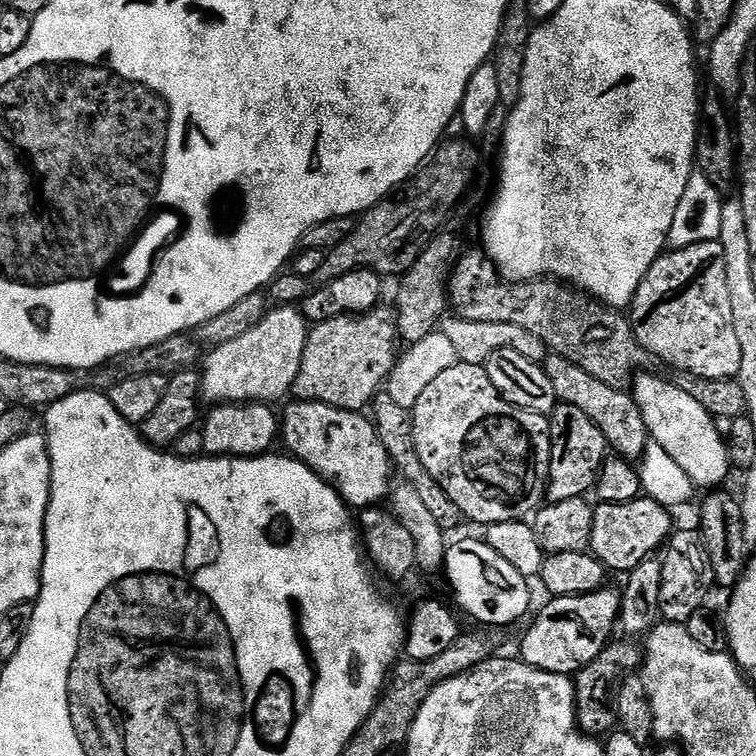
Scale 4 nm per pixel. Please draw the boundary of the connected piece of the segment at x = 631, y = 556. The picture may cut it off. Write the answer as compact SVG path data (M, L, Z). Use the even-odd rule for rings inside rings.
M645 496L637 497L628 503L622 504L599 503L595 507L594 514L590 550L595 558L604 564L605 569L609 571L616 570L621 572L621 574L631 572L634 566L638 566L644 560L649 559L655 553L652 551L658 549L660 546L662 548L667 543L674 530L671 511Z

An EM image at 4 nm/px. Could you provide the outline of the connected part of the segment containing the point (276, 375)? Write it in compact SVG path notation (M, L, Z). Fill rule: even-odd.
M276 306L265 311L264 316L254 326L254 330L246 330L234 342L226 342L222 346L211 349L203 357L202 375L200 377L200 390L203 399L209 400L209 405L217 404L246 404L249 402L273 402L272 400L283 401L289 395L298 378L298 366L302 366L302 354L306 350L308 333L310 331L309 321L304 319L299 307Z

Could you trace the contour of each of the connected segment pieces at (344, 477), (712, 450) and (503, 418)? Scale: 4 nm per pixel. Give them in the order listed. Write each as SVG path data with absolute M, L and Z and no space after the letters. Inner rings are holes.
M293 399L292 404L285 403L284 416L280 420L279 435L289 453L295 459L301 460L308 468L313 468L324 481L335 488L338 495L344 499L345 504L353 509L371 508L387 501L390 496L390 483L388 484L388 471L393 471L391 458L386 454L386 446L378 438L373 421L367 415L350 410L342 410L334 406L326 406L322 402L313 400Z
M637 375L630 385L630 394L636 400L638 410L642 414L642 418L646 422L646 430L650 437L651 443L656 444L661 453L670 458L674 458L674 462L678 462L678 466L682 466L682 470L686 470L689 480L693 485L704 487L704 490L712 490L720 484L728 476L728 468L730 469L730 461L728 458L728 446L725 437L716 427L717 421L706 410L706 406L701 406L698 398L690 398L690 394L686 394L686 390L680 388L679 383L663 380L660 376L643 376Z
M457 362L450 366L450 370L438 374L430 386L422 393L422 398L410 409L412 414L412 425L414 426L414 446L418 446L418 458L422 458L422 466L430 470L430 478L450 494L450 502L458 506L461 517L465 521L473 520L476 524L487 526L489 524L510 522L511 520L523 521L531 517L536 509L541 507L546 500L546 489L548 486L548 471L550 470L550 450L552 449L552 426L548 416L543 416L537 412L531 412L525 408L519 408L504 399L504 395L490 382L487 367L483 364L461 364Z

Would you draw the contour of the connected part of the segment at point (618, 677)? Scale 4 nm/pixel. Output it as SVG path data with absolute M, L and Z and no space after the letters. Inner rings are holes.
M620 638L620 641L618 640L609 643L608 647L602 650L602 654L598 654L598 658L594 658L594 662L587 664L581 672L575 673L576 727L585 736L604 738L617 727L617 689L619 689L622 683L622 677L625 675L626 670L636 670L641 667L641 645L636 642L629 642L624 638Z

